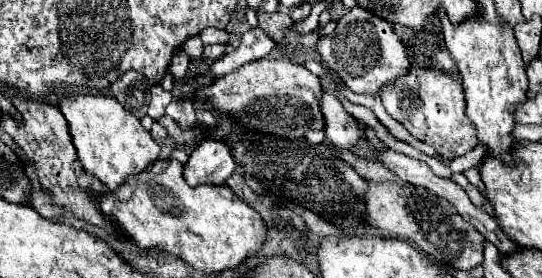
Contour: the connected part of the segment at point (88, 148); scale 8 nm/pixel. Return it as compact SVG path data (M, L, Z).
M70 92L60 98L58 108L68 120L70 136L84 170L106 184L108 190L116 190L128 176L142 172L150 162L158 160L160 146L114 96Z

